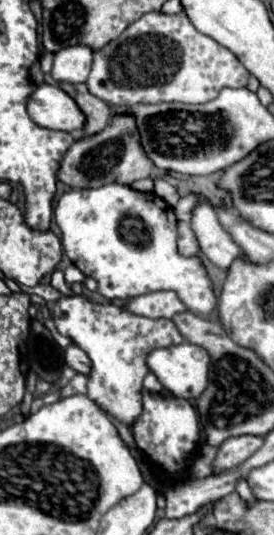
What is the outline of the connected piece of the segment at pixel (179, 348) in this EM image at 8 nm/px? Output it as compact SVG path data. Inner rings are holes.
M183 342L149 352L147 366L165 390L177 398L189 400L199 398L203 388L207 388L209 360L203 348Z

